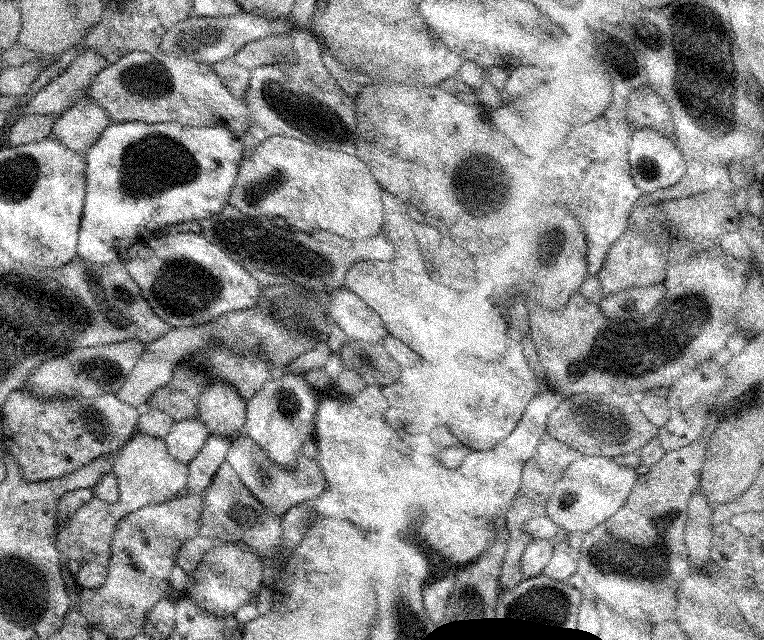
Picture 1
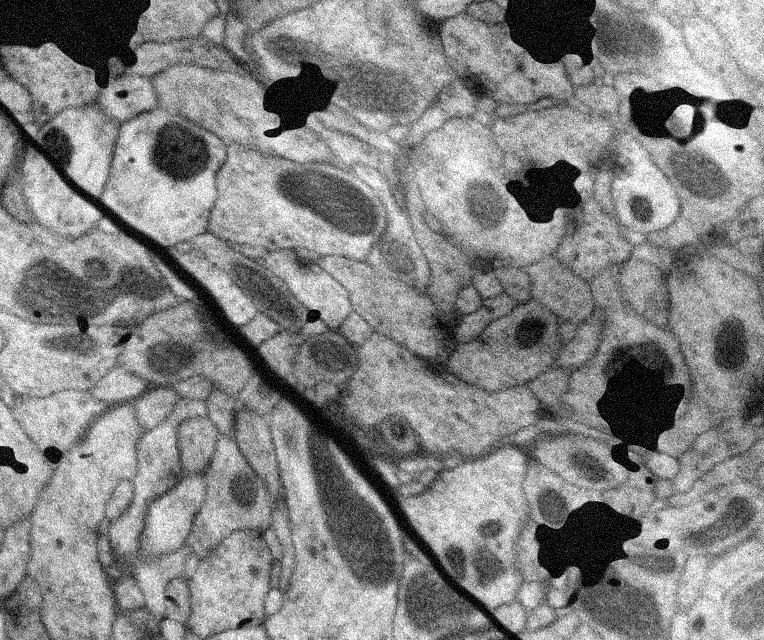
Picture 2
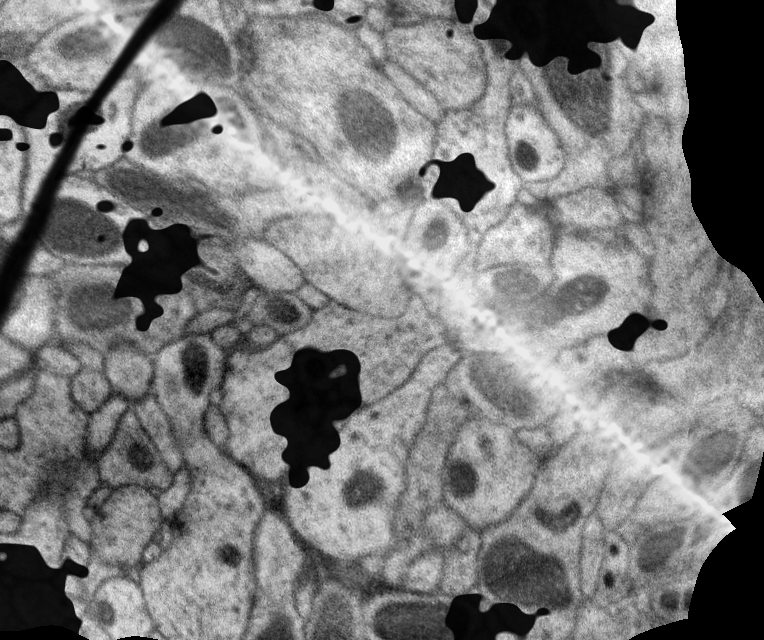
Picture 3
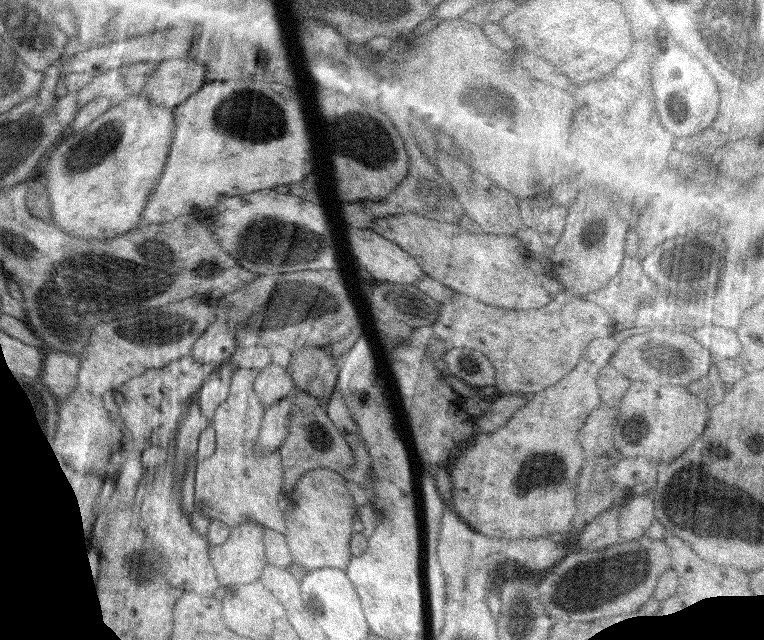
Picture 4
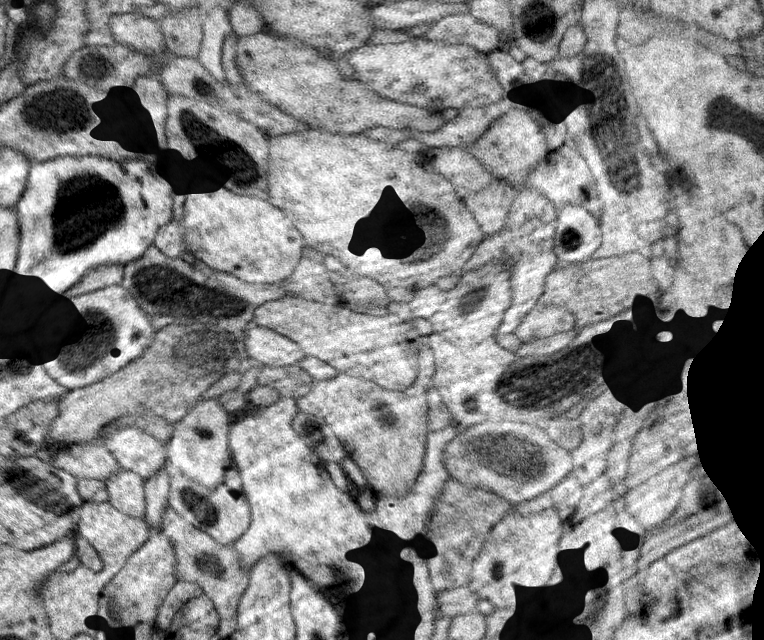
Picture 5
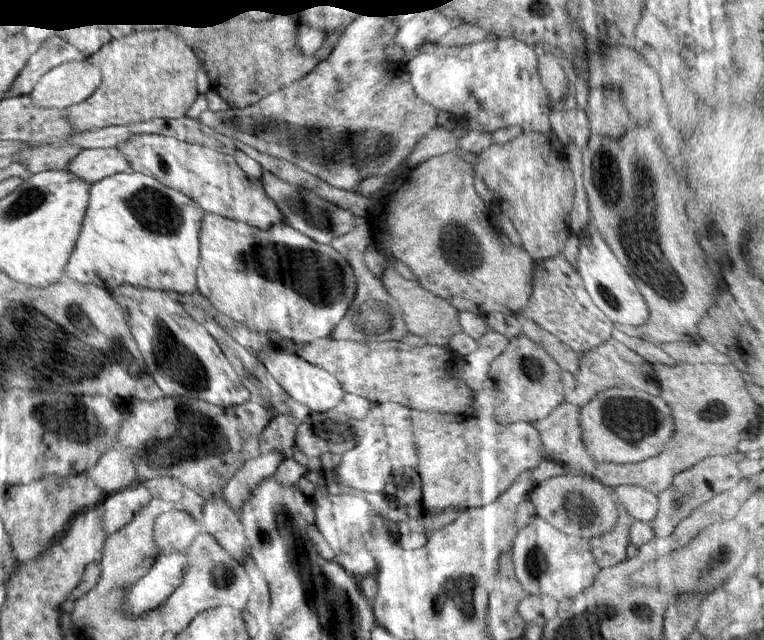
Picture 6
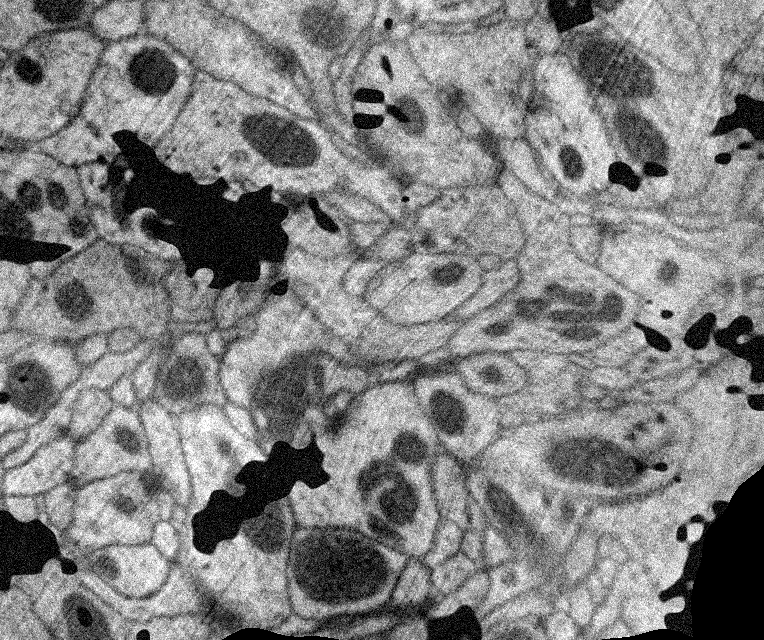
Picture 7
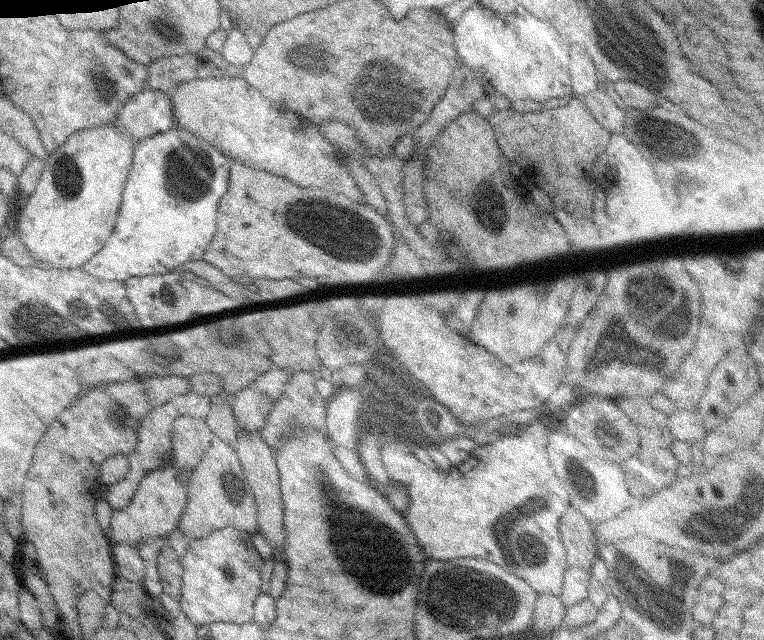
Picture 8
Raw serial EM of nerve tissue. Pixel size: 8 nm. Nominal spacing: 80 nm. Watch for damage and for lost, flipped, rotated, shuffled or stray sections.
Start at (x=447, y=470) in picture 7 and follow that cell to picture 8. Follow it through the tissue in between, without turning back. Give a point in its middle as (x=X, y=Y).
(x=579, y=543)

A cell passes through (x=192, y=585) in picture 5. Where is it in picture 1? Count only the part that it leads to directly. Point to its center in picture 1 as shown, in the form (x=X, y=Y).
(x=188, y=558)

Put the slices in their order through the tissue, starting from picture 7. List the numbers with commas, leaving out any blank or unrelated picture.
7, 8, 2, 6, 4, 3, 1, 5

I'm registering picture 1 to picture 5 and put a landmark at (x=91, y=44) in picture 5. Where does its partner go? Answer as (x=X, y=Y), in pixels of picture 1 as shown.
(x=180, y=24)

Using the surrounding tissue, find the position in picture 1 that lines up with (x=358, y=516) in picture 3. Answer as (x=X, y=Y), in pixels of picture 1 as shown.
(x=480, y=528)

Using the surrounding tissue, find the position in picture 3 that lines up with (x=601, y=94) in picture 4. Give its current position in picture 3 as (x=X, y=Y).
(x=461, y=127)

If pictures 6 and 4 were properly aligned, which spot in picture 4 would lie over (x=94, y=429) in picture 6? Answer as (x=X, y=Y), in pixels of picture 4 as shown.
(x=175, y=328)

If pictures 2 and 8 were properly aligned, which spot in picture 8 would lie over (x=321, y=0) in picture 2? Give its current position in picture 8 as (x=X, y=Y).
(x=329, y=1)

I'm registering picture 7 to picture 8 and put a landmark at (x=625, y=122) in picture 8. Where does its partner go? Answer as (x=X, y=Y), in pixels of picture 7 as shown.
(x=560, y=41)

